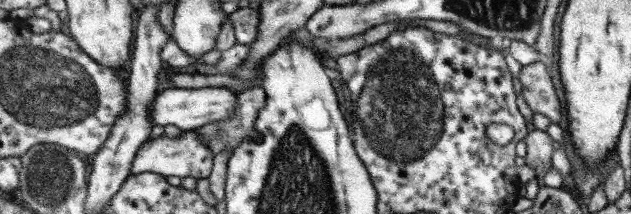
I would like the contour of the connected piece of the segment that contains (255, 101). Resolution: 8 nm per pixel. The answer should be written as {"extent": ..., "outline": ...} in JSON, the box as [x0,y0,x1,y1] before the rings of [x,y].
{"extent":[196,86,267,156],"outline":[[[255,86],[237,93],[236,97],[238,107],[229,121],[209,123],[196,129],[198,134],[206,138],[215,156],[226,152],[228,148],[234,152],[244,139],[255,135],[255,123],[265,106],[267,93],[262,86]]]}

